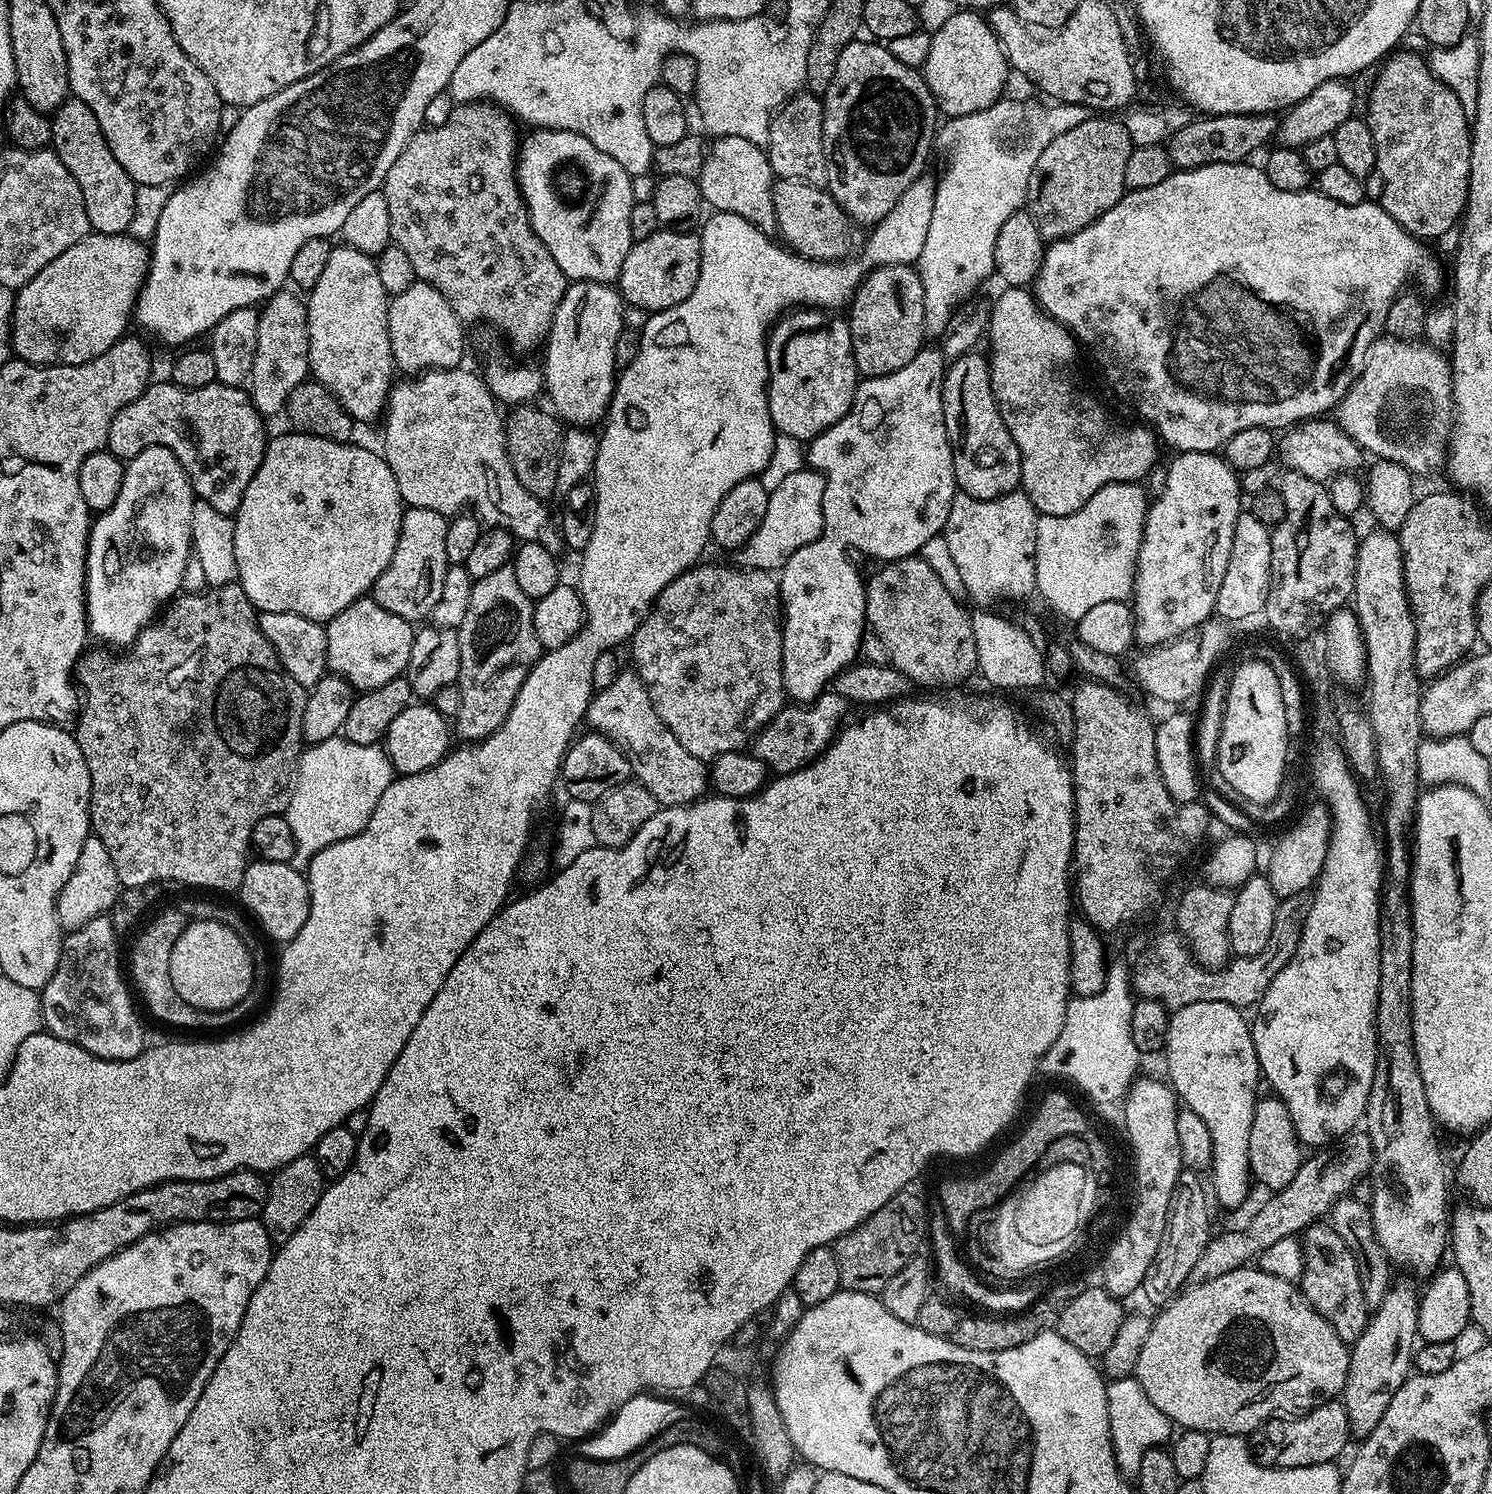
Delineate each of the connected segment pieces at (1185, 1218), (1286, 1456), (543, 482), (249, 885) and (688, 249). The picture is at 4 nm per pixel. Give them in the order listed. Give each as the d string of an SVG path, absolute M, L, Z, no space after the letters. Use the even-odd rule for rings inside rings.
M1185 1170L1180 1173L1180 1182L1176 1185L1176 1192L1172 1195L1170 1202L1170 1210L1168 1211L1168 1221L1166 1222L1166 1230L1162 1242L1158 1246L1158 1254L1154 1258L1154 1262L1150 1266L1150 1270L1146 1274L1144 1283L1142 1285L1142 1293L1155 1306L1163 1306L1177 1295L1191 1281L1191 1271L1197 1265L1198 1258L1202 1257L1203 1251L1210 1239L1210 1231L1208 1227L1212 1224L1212 1216L1208 1213L1208 1200L1210 1204L1210 1196L1204 1188L1200 1185L1201 1177L1191 1170Z
M1329 1402L1291 1418L1268 1420L1251 1433L1250 1447L1252 1455L1260 1464L1271 1464L1277 1468L1301 1468L1339 1461L1351 1436L1350 1422L1343 1403Z
M531 403L522 404L511 409L504 421L504 440L508 443L508 457L512 463L514 474L530 494L542 501L556 492L556 475L558 474L558 454L560 443L564 437L562 424L551 411L543 412L540 408L532 408Z
M257 859L249 863L238 889L238 896L244 899L248 907L247 915L258 925L259 931L272 940L287 942L302 930L306 918L310 914L310 894L305 873L293 868L291 863L270 862Z
M661 230L633 243L626 262L622 262L618 291L625 304L638 306L649 314L661 312L690 298L694 282L698 282L699 269L699 235L691 236L688 230Z

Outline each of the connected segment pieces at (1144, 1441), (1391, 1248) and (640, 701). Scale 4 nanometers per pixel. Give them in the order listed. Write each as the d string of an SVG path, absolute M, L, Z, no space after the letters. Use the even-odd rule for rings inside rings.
M1135 1375L1112 1378L1107 1381L1106 1402L1110 1414L1110 1438L1116 1455L1116 1464L1125 1476L1135 1477L1142 1466L1142 1456L1151 1448L1167 1445L1174 1436L1171 1420L1146 1398L1146 1390L1136 1380Z
M1375 530L1376 532L1368 532L1365 534L1363 533L1362 539L1359 541L1357 550L1356 550L1356 591L1354 593L1354 604L1356 600L1356 605L1354 605L1354 611L1356 614L1356 617L1358 618L1360 622L1360 629L1362 630L1364 634L1364 646L1368 654L1368 670L1366 673L1367 680L1366 685L1368 684L1368 708L1366 707L1366 715L1368 718L1368 721L1370 722L1370 726L1374 730L1374 736L1376 738L1376 767L1378 769L1379 775L1382 777L1384 775L1384 788L1386 791L1388 791L1388 797L1384 800L1384 832L1382 828L1382 836L1384 839L1384 836L1386 839L1388 839L1388 848L1386 844L1386 887L1383 889L1382 892L1382 899L1380 901L1380 973L1378 974L1378 1006L1376 1007L1376 1069L1374 1070L1374 1078L1372 1079L1372 1093L1370 1094L1370 1098L1368 1099L1368 1110L1366 1113L1366 1124L1368 1120L1368 1125L1366 1125L1366 1131L1368 1134L1368 1137L1372 1140L1372 1154L1374 1157L1374 1163L1372 1165L1372 1171L1370 1176L1370 1183L1372 1186L1372 1198L1370 1201L1370 1207L1372 1209L1372 1221L1374 1222L1374 1234L1378 1238L1378 1242L1382 1246L1382 1250L1386 1255L1388 1255L1389 1261L1397 1269L1405 1268L1408 1272L1413 1272L1416 1276L1424 1276L1423 1278L1428 1278L1433 1275L1441 1267L1442 1261L1440 1259L1443 1258L1443 1256L1446 1256L1446 1249L1449 1247L1450 1244L1450 1207L1448 1208L1448 1180L1450 1184L1450 1168L1447 1168L1446 1165L1444 1165L1444 1156L1442 1153L1440 1153L1440 1140L1438 1137L1436 1137L1436 1128L1438 1129L1437 1121L1434 1119L1432 1115L1432 1111L1430 1110L1430 1106L1426 1102L1426 1086L1422 1082L1422 1074L1418 1070L1418 1058L1416 1057L1416 1051L1414 1050L1414 1038L1412 1037L1412 1031L1414 1030L1414 1022L1412 1021L1412 955L1414 954L1414 930L1412 929L1412 905L1410 903L1410 877L1412 874L1412 854L1410 851L1410 840L1409 837L1411 837L1413 831L1414 831L1414 821L1416 818L1416 801L1418 799L1418 793L1421 791L1422 785L1420 783L1420 775L1418 774L1418 746L1420 745L1421 739L1422 739L1422 729L1420 727L1420 697L1422 695L1422 677L1419 676L1418 673L1416 673L1416 623L1414 622L1414 618L1412 617L1412 607L1410 606L1410 602L1408 601L1408 595L1406 594L1406 586L1404 585L1404 552L1400 548L1400 538L1399 535L1395 531L1385 531L1385 530Z
M622 670L606 690L595 693L588 703L586 724L593 732L601 732L614 742L630 762L636 783L646 786L661 806L673 808L679 804L693 804L709 791L710 781L705 761L694 758L674 734L658 718L650 702L650 694L635 670Z

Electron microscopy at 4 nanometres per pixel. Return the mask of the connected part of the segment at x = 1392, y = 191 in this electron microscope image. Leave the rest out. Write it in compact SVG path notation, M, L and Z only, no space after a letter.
M1399 52L1383 61L1368 96L1366 119L1370 134L1374 134L1376 157L1374 170L1366 181L1366 192L1411 236L1432 242L1446 230L1457 227L1464 215L1472 157L1470 119L1463 113L1462 105L1450 86L1444 85L1432 73L1424 56L1422 58L1416 52Z

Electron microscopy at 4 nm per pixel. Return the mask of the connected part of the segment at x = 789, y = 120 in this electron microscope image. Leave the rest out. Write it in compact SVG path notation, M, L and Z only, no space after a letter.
M807 90L791 96L772 117L766 151L773 177L801 180L807 184L823 185L828 179L828 163L824 157L824 101Z

